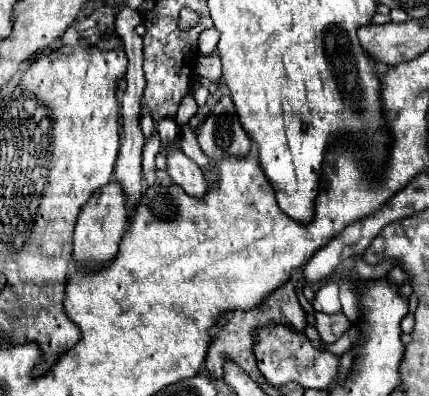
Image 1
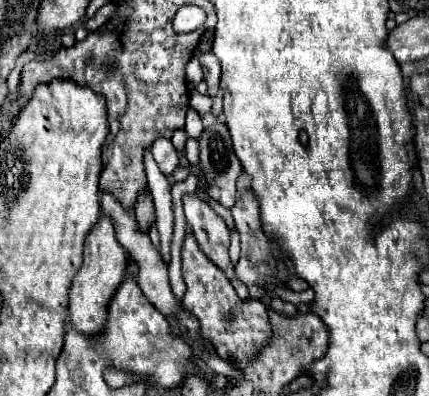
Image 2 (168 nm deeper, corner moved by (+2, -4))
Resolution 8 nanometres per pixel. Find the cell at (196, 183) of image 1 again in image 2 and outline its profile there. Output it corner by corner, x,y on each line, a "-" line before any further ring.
184,194
182,196
184,214
188,224
192,226
192,232
204,250
206,256
218,264
226,272
228,278
232,278
234,264
228,258
228,226
226,222
210,208
208,202
204,202
198,194

